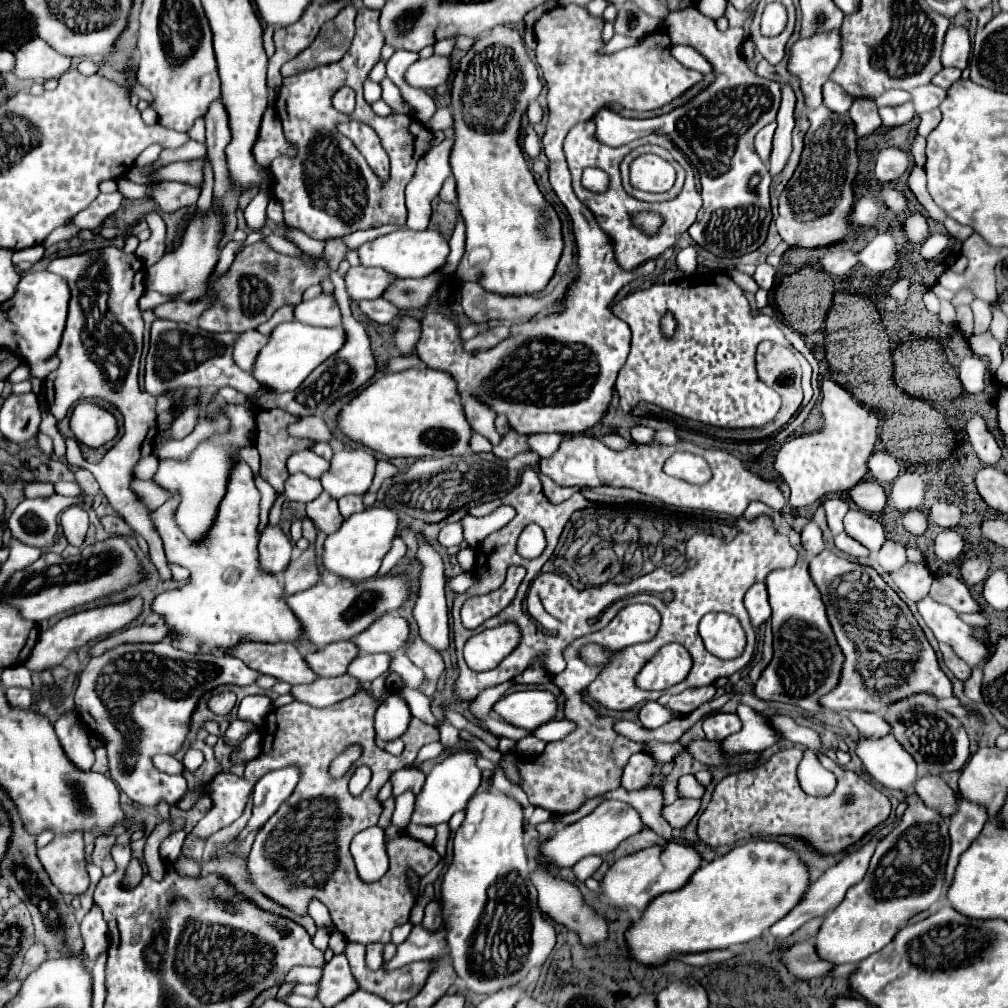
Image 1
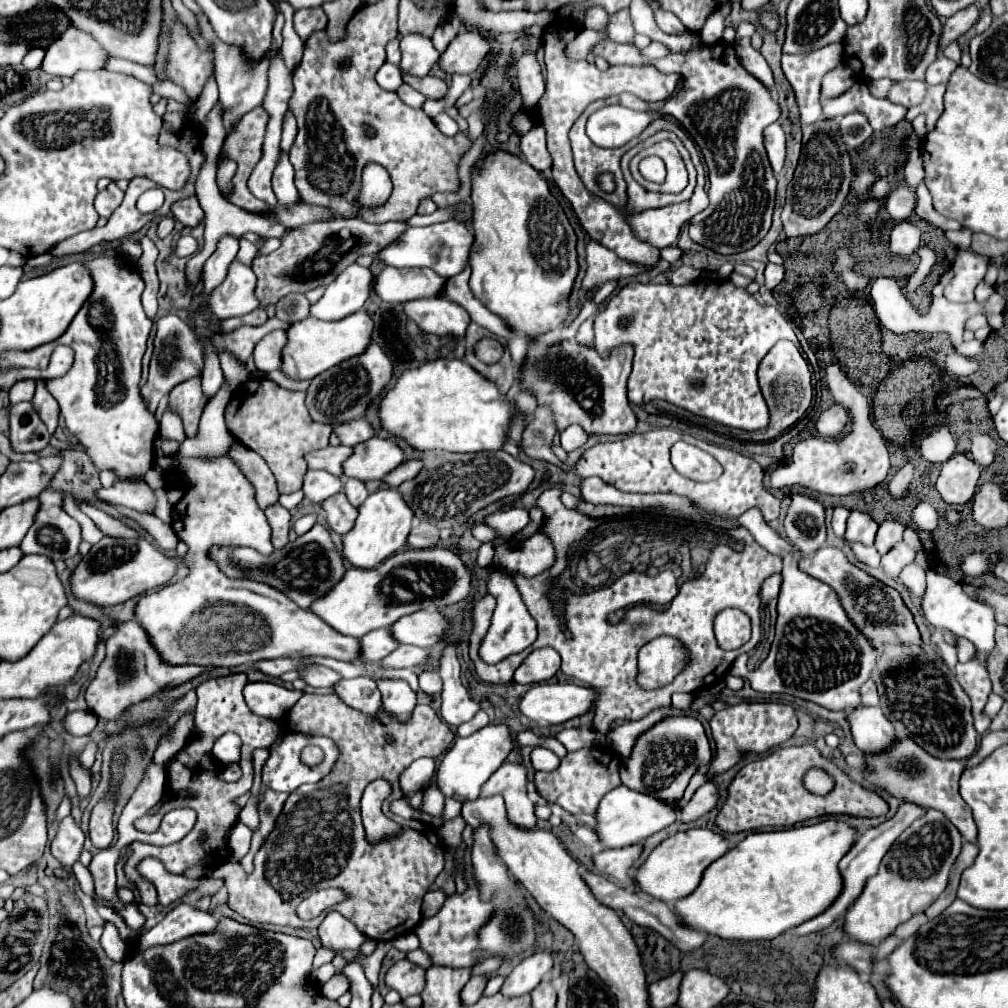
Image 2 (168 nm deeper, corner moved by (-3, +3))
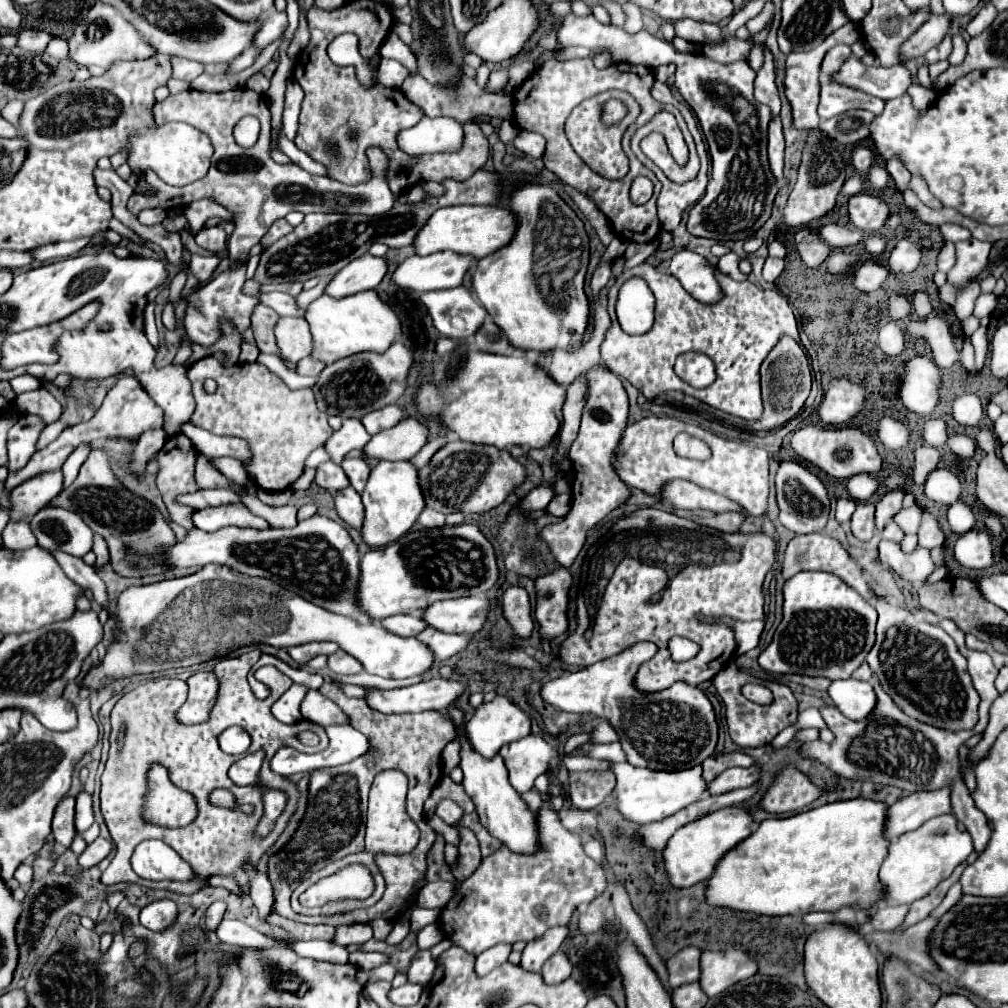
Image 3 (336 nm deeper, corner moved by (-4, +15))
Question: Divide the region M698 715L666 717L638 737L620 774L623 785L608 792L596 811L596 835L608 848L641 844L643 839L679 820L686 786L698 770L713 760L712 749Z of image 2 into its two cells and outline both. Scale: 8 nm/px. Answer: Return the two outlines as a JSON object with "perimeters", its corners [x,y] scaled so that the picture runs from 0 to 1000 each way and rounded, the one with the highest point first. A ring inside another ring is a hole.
{"perimeters":[[[[692,709],[661,711],[633,731],[625,751],[619,753],[615,768],[622,783],[675,801],[681,780],[692,764],[700,763],[707,754],[706,743]]],[[[616,779],[596,793],[591,805],[591,828],[603,841],[623,840],[636,837],[638,832],[674,813],[675,801],[663,800],[649,791],[632,787]]]]}

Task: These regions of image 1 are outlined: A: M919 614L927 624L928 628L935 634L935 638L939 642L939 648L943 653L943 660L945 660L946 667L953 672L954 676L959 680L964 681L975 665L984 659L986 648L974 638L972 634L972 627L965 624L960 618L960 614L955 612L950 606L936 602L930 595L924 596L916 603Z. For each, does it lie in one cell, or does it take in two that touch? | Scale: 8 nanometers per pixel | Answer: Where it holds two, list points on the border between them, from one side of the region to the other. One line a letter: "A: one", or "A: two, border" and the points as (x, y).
A: two, border (939, 643), (946, 643), (971, 669)

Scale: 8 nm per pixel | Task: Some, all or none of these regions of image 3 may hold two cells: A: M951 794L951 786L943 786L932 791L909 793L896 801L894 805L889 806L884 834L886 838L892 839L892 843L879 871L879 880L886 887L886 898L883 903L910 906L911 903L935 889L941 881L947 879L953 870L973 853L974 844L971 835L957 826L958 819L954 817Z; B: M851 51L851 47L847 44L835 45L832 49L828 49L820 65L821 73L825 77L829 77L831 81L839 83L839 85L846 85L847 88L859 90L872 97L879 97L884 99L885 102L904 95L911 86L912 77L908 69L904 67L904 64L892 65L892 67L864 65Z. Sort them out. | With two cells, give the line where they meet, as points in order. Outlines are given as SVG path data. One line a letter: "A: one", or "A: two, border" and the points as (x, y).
A: two, border (953, 814), (935, 816), (926, 820), (914, 830), (900, 834), (892, 839)
B: two, border (852, 54), (840, 66), (829, 77)

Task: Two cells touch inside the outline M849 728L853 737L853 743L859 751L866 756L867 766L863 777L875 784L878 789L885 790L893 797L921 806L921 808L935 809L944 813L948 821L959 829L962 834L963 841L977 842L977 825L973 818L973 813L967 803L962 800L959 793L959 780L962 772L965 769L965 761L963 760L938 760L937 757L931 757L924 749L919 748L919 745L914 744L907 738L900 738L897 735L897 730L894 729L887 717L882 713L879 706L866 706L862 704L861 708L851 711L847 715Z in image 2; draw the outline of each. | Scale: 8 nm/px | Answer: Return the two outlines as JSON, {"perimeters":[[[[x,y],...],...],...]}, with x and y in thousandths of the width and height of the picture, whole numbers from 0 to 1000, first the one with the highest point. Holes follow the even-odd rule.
{"perimeters":[[[[859,700],[840,709],[846,737],[858,750],[876,750],[885,745],[893,731],[872,700]]],[[[893,732],[890,740],[876,750],[860,750],[859,753],[861,762],[856,771],[871,783],[878,784],[896,796],[937,807],[940,814],[951,822],[955,834],[969,835],[970,824],[965,807],[951,787],[951,774],[957,763],[957,755],[931,754],[900,732]]]]}

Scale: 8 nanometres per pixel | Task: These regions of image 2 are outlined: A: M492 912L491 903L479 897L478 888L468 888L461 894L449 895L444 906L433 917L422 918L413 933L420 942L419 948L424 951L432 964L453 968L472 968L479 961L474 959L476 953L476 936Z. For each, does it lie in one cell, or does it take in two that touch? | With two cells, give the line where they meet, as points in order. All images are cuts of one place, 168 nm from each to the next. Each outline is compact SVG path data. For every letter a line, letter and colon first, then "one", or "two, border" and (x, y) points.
A: one

